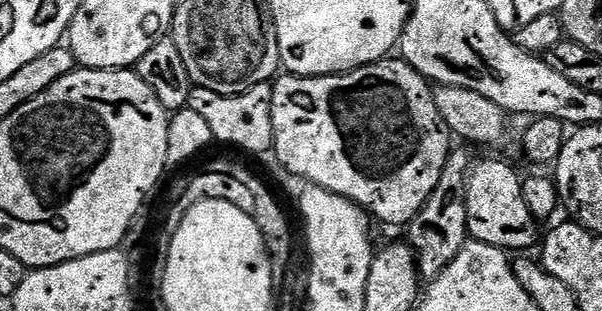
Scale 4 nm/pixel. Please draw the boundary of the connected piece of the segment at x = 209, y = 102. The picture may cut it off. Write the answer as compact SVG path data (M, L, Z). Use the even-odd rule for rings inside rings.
M255 85L250 91L233 97L218 95L209 89L194 87L186 106L190 111L202 115L210 127L213 138L224 145L245 149L248 153L264 153L272 144L272 85Z

